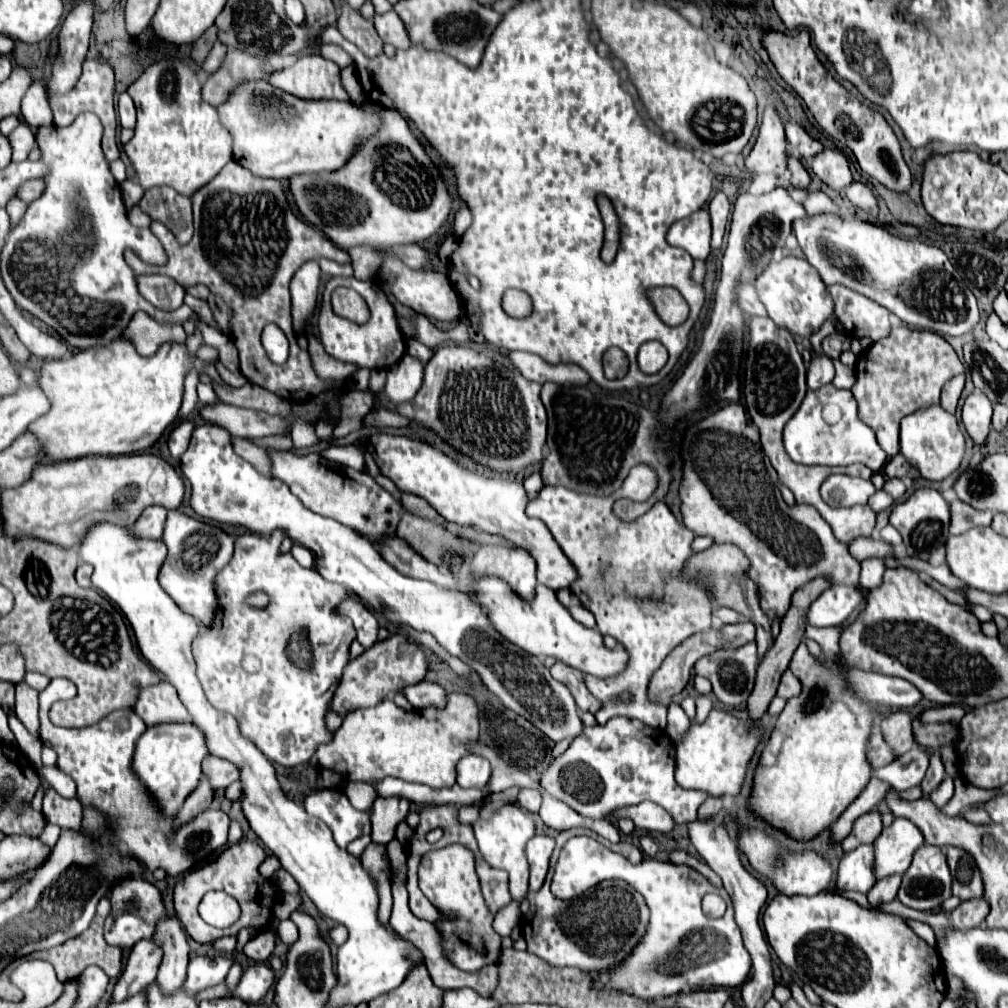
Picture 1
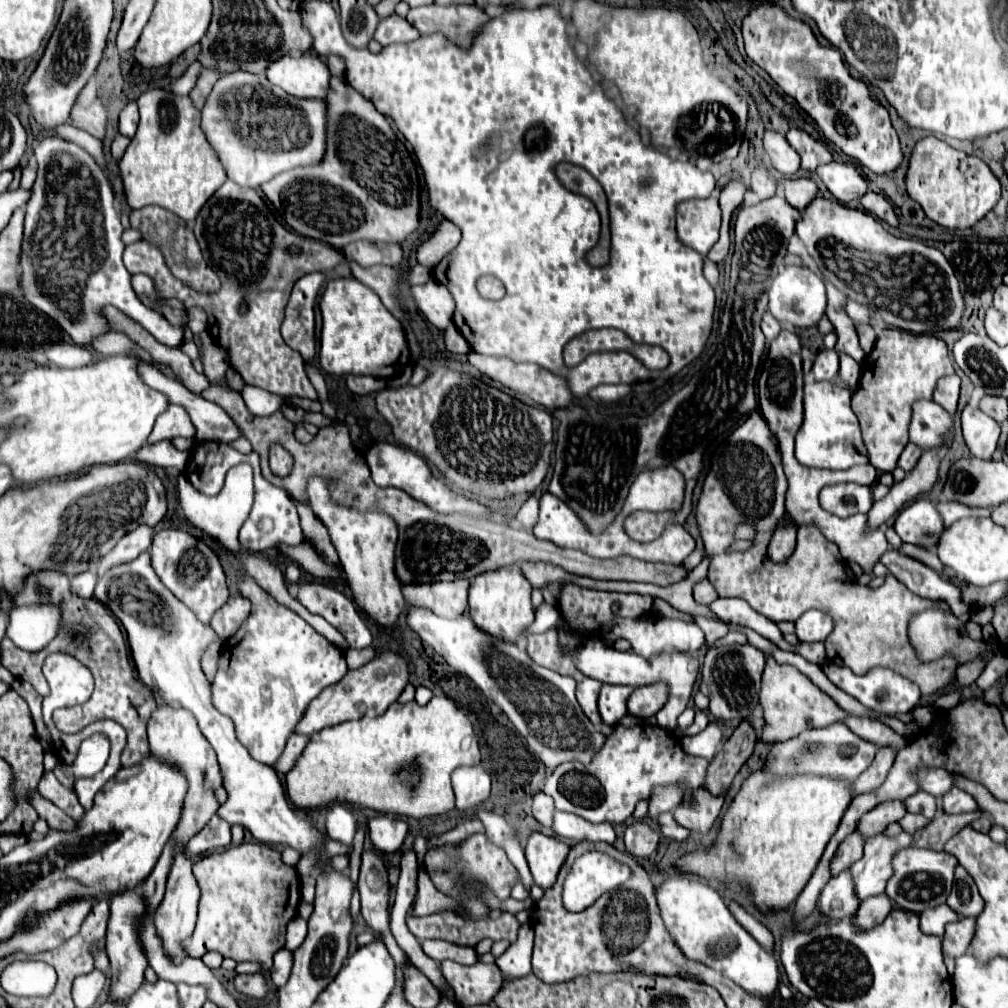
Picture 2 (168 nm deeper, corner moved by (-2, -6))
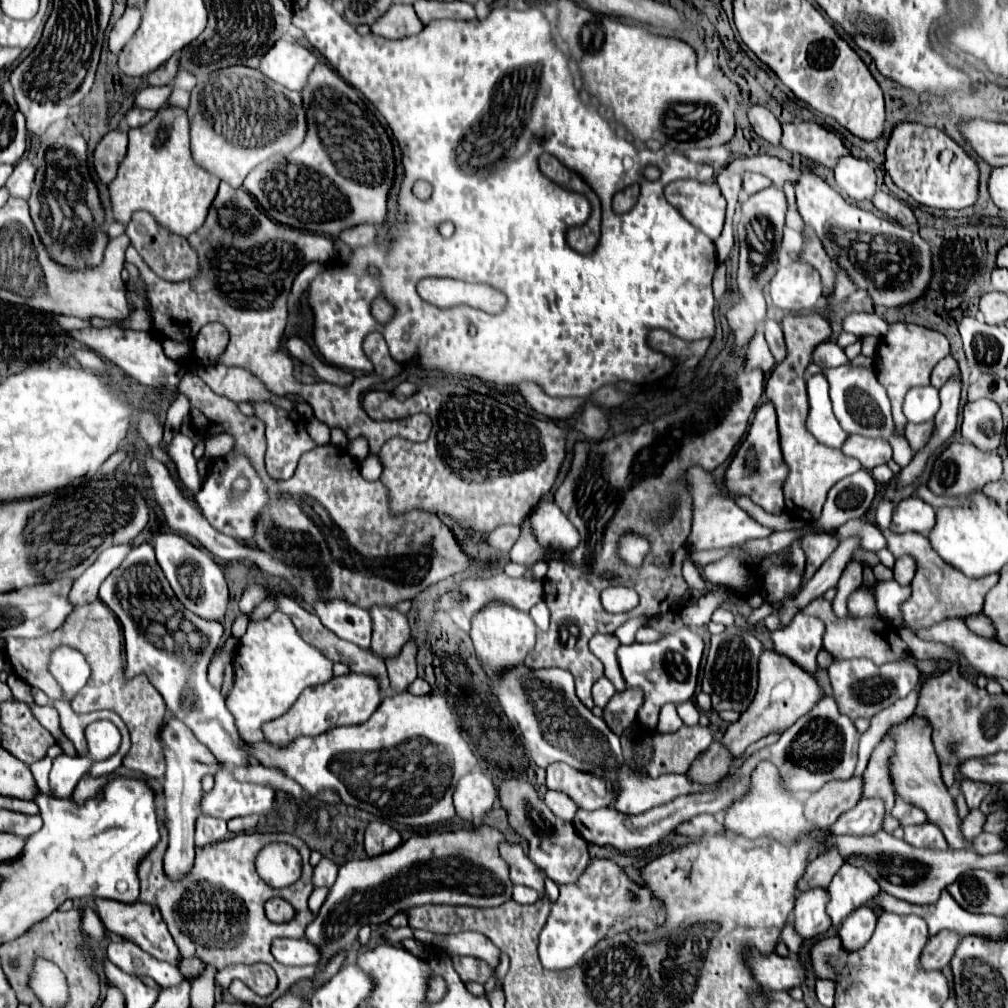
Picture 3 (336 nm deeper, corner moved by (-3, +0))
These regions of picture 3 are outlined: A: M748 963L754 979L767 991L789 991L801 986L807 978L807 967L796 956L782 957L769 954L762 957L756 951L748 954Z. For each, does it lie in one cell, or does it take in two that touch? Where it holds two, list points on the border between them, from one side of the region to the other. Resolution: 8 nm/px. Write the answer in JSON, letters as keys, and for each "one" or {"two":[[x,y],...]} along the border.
{"A":"one"}

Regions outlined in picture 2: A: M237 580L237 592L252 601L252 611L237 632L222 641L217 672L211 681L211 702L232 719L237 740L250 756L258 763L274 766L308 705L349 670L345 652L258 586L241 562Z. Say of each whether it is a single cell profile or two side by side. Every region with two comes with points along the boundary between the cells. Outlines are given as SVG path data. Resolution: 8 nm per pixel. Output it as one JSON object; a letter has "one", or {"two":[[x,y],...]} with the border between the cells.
{"A":"one"}

